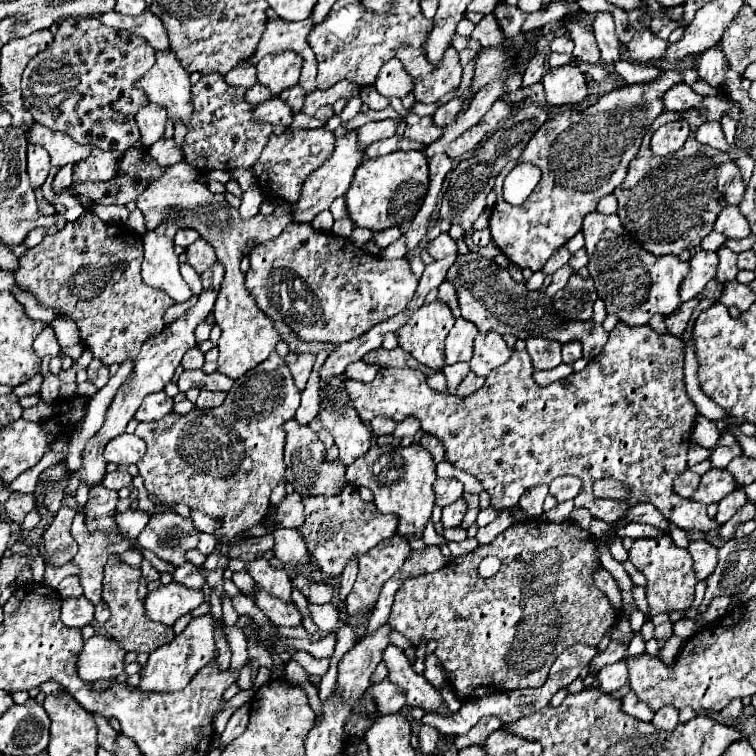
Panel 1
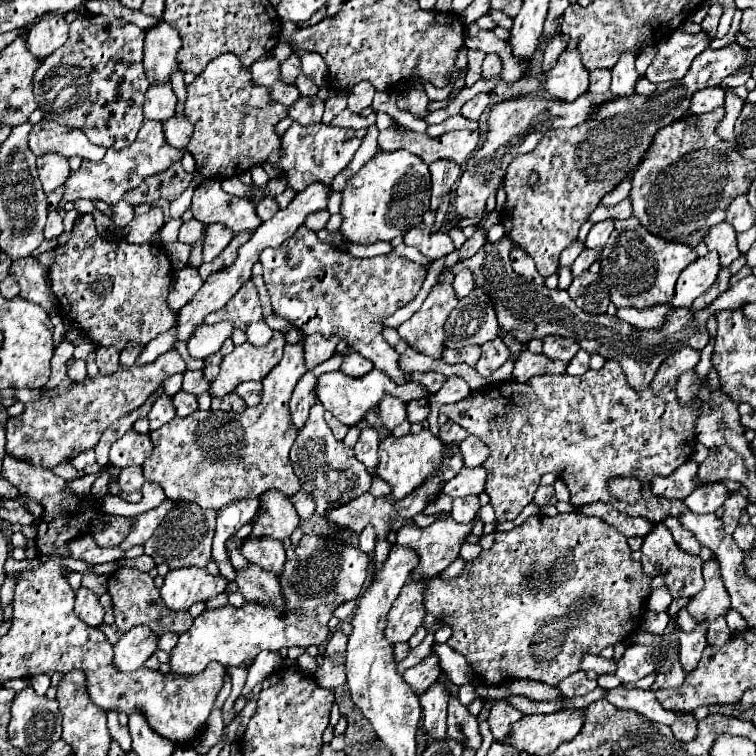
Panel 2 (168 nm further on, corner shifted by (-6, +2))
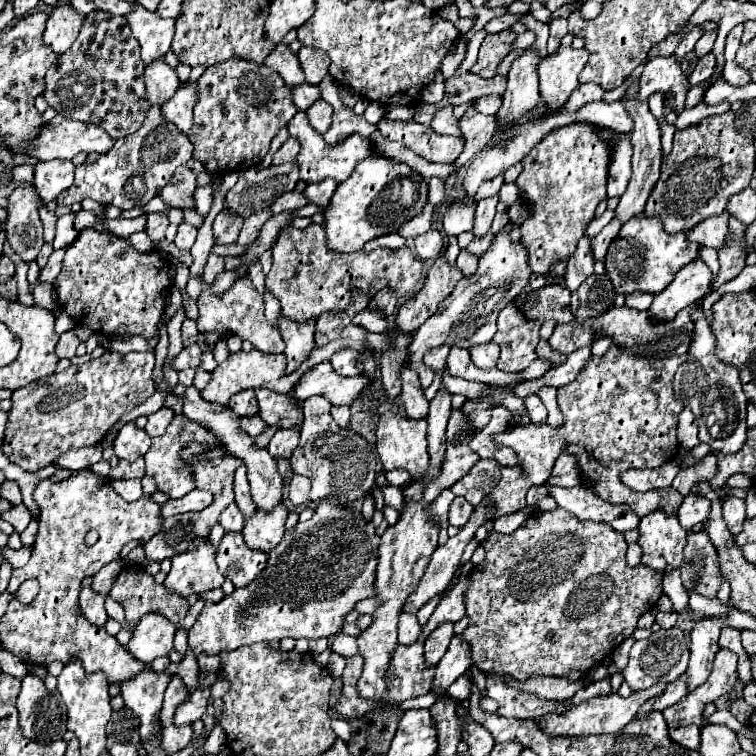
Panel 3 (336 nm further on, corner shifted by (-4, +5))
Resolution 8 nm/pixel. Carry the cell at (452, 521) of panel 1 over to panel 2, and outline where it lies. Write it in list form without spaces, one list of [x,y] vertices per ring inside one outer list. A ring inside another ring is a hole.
[[[464,496],[464,498],[456,498],[454,500],[454,508],[452,508],[452,518],[460,524],[468,524],[474,520],[476,512],[478,512],[480,504],[478,504],[478,498],[472,498],[472,496]]]

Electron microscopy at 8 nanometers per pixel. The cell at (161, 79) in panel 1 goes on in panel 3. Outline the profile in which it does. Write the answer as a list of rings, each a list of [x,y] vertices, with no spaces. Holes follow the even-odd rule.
[[[138,3],[134,5],[134,11],[126,15],[126,19],[134,37],[140,41],[144,65],[164,59],[166,51],[172,45],[174,19],[162,19]]]

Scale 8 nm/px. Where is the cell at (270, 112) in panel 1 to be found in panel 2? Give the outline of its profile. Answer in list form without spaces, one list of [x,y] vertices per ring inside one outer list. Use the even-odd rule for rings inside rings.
[[[318,96],[300,98],[294,106],[290,106],[290,114],[288,116],[292,120],[300,122],[302,126],[318,124],[318,122],[322,122],[322,116],[324,116],[324,100],[320,100]]]

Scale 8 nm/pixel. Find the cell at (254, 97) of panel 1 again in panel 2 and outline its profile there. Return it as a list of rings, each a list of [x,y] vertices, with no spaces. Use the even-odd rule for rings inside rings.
[[[276,82],[276,86],[272,86],[270,94],[272,94],[272,98],[276,98],[276,102],[280,102],[284,106],[292,106],[300,98],[296,84],[288,84],[288,82]]]

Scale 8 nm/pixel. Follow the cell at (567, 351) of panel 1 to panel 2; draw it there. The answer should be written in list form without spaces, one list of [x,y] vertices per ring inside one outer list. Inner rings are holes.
[[[580,350],[580,352],[568,362],[566,374],[570,374],[570,376],[582,376],[582,374],[588,370],[588,364],[590,364],[590,354],[588,354],[586,350]]]

